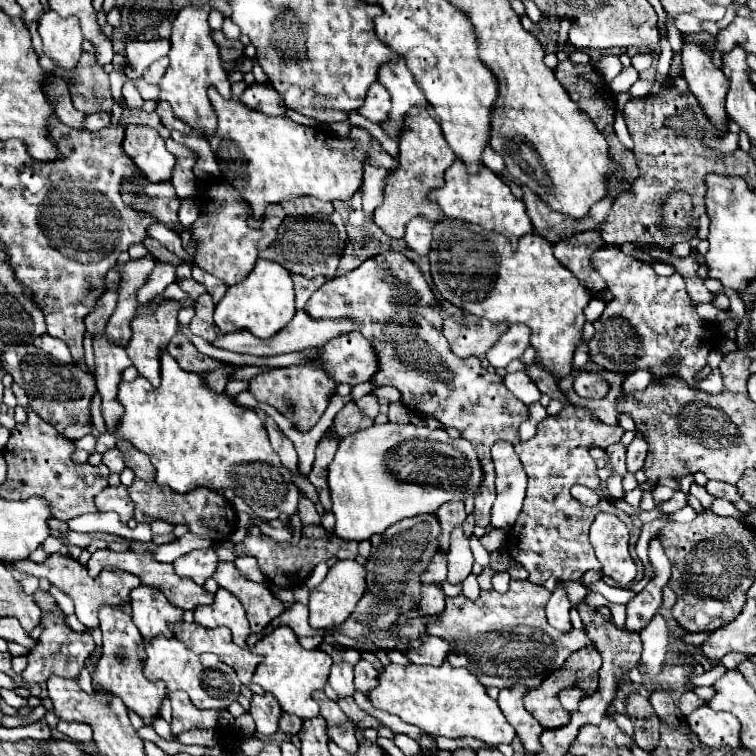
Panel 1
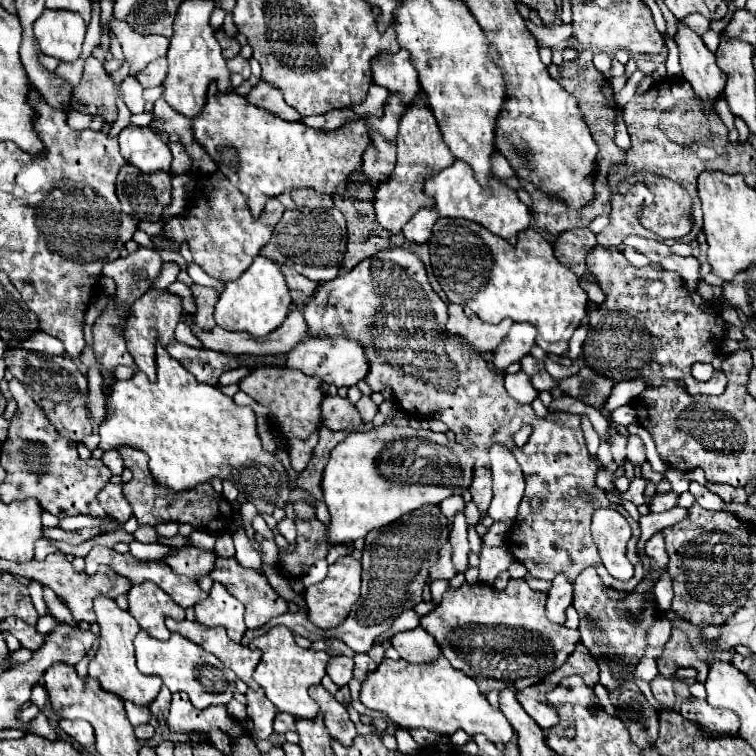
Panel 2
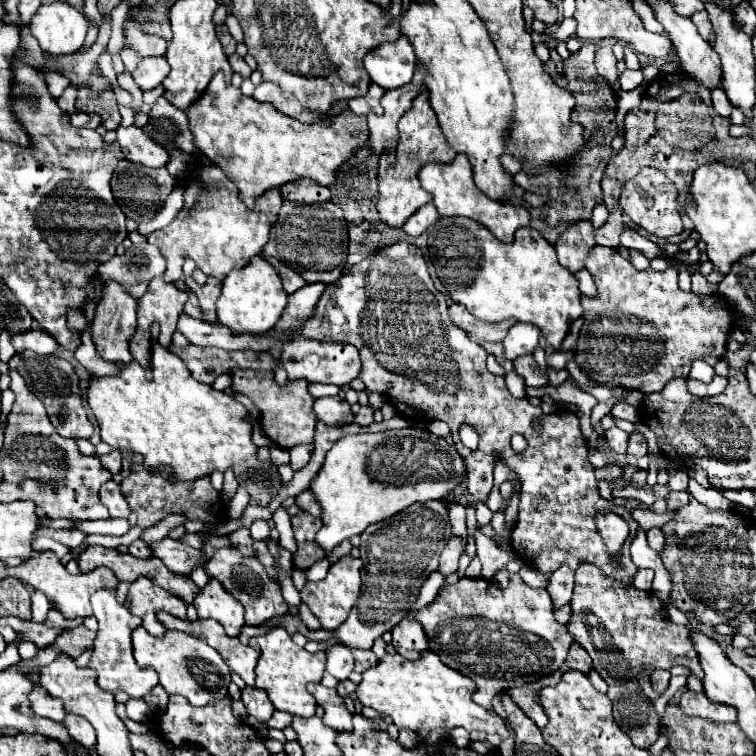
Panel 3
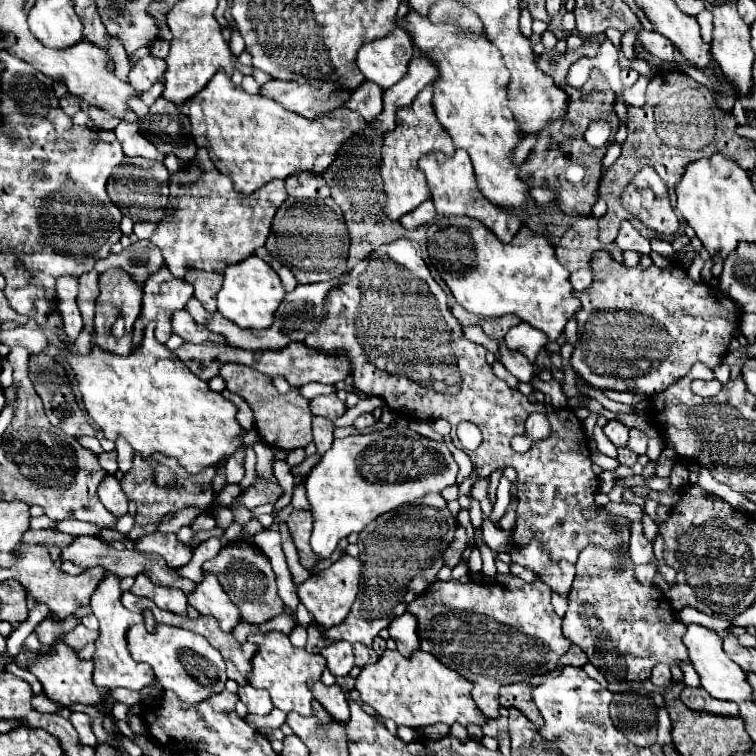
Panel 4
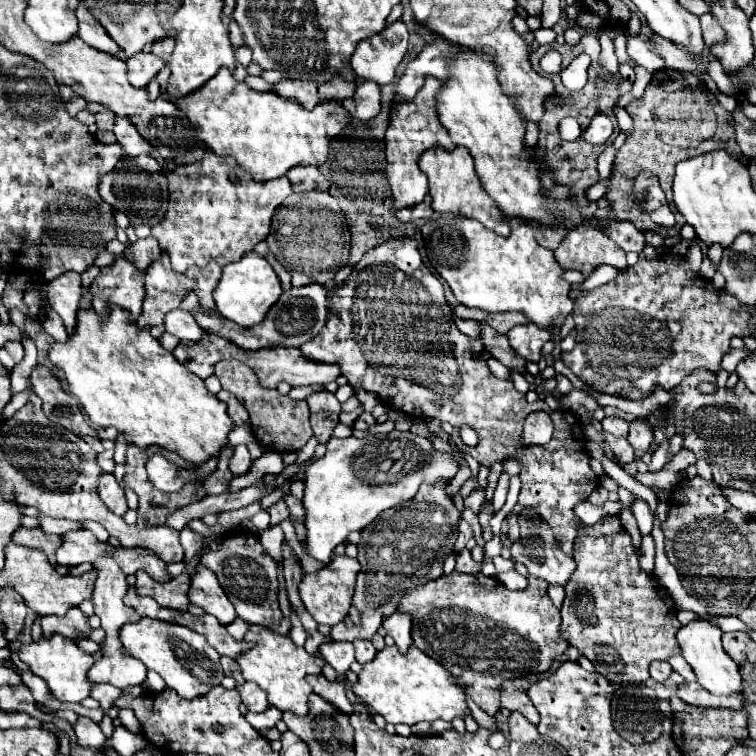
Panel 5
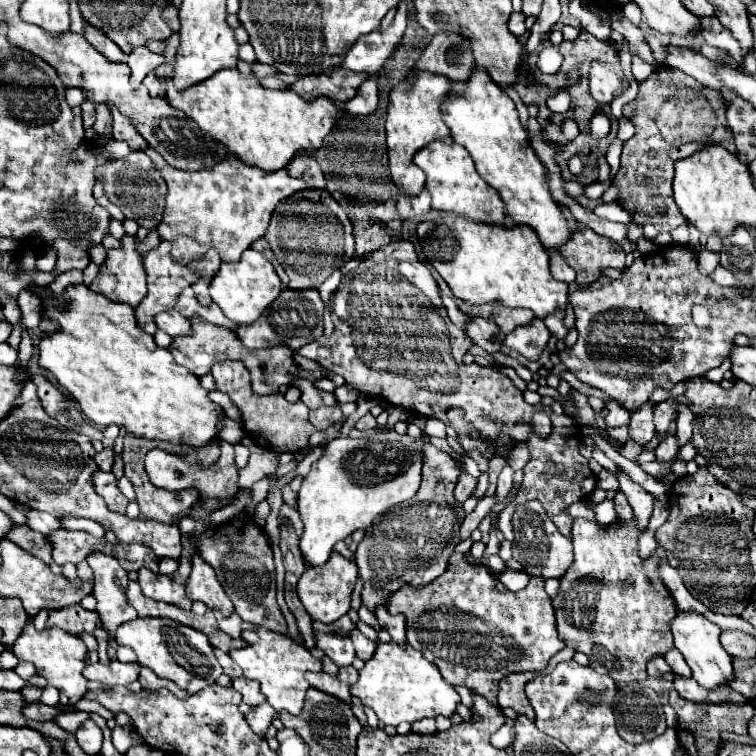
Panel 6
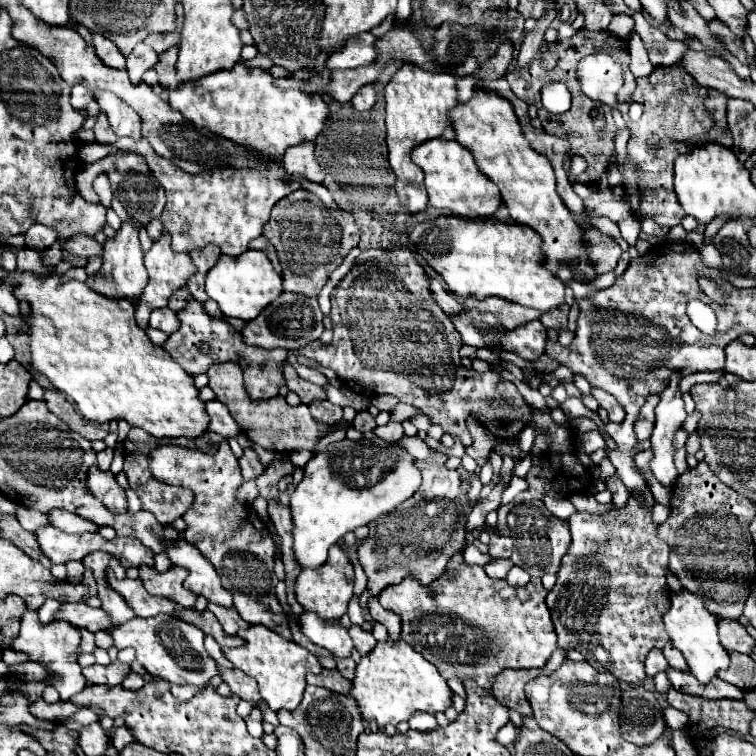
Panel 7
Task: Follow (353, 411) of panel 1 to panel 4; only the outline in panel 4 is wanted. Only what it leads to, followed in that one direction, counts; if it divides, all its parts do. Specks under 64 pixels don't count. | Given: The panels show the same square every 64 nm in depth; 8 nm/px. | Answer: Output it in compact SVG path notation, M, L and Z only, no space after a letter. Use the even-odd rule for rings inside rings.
M328 394L328 396L316 396L314 400L310 400L310 410L312 414L334 420L346 412L346 406L342 400L338 400L336 394Z

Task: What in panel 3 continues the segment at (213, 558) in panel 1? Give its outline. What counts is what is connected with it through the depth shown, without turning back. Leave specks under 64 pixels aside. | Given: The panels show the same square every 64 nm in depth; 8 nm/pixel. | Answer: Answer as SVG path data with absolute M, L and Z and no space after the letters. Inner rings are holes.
M164 538L160 542L152 542L150 544L154 556L158 556L160 560L164 560L166 568L170 572L176 574L190 574L194 566L204 566L206 558L202 556L200 550L194 550L186 544L182 544L180 540L172 540L172 538Z

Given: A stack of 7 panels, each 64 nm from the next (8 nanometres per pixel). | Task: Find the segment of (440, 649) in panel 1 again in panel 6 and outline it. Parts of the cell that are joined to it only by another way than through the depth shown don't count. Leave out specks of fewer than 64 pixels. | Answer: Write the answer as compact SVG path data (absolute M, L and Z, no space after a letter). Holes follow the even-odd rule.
M380 606L380 608L376 608L376 618L378 618L380 626L390 632L392 640L398 646L404 646L406 644L406 620L404 620L404 616L400 616L400 614L398 616L390 616L386 612L386 608Z

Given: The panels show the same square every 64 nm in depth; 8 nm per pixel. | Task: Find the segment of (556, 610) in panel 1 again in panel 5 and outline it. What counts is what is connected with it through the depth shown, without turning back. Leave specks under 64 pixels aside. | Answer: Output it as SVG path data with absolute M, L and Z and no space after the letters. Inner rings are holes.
M524 508L518 514L518 526L520 526L520 540L510 546L512 560L526 564L530 576L542 578L548 584L564 586L568 582L572 570L576 568L576 562L574 562L572 556L564 556L564 552L560 552L560 542L556 540L556 536L554 536L552 528L548 526L548 522L540 520L540 516L536 516L534 508Z

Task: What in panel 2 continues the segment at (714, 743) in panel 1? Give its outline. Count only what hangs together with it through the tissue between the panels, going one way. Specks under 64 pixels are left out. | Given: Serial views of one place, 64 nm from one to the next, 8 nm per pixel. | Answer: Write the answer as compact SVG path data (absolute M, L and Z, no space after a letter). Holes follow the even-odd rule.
M686 698L680 706L680 714L686 720L698 722L706 734L710 736L736 736L738 734L738 716L734 712L722 710L722 708L712 708L706 700L700 698Z

